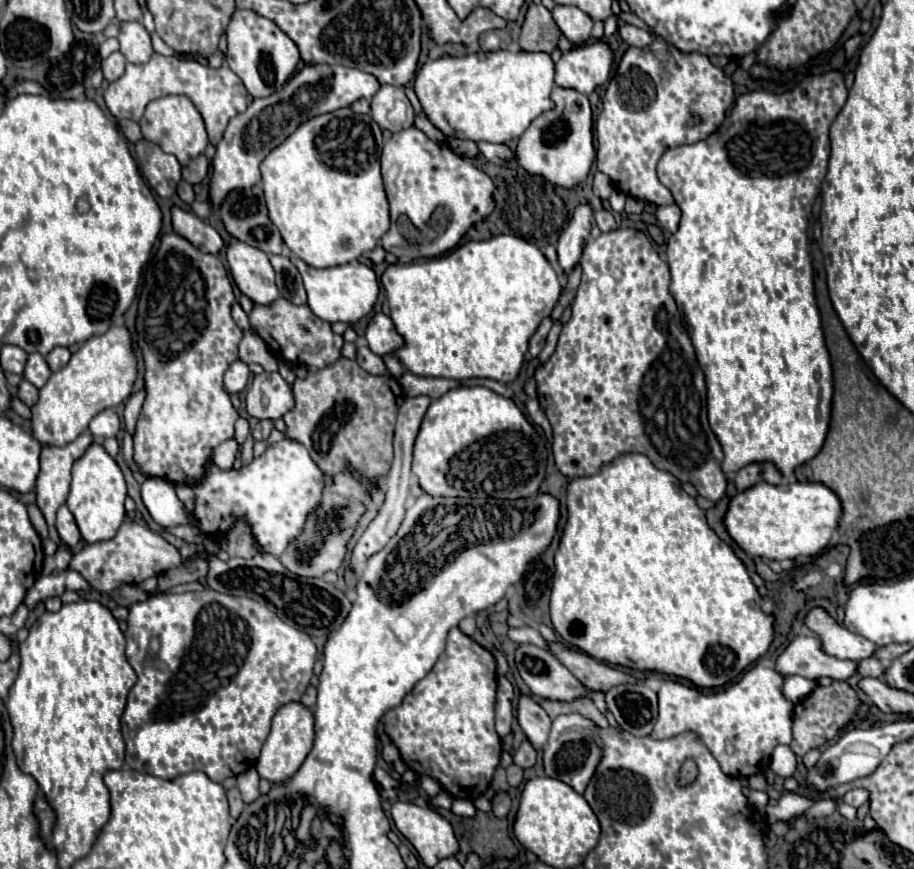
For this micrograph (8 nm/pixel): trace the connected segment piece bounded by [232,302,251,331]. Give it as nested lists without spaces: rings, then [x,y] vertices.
[[[236,302],[234,306],[232,306],[232,316],[234,316],[234,320],[236,324],[242,330],[249,330],[251,328],[249,317],[246,316],[246,312],[242,308],[240,308],[240,304]]]

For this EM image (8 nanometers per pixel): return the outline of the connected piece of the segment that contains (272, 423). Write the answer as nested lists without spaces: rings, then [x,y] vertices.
[[[260,420],[260,422],[256,424],[256,428],[252,430],[252,434],[254,434],[254,440],[268,440],[270,432],[272,432],[274,429],[285,434],[285,422],[282,422],[282,420]]]

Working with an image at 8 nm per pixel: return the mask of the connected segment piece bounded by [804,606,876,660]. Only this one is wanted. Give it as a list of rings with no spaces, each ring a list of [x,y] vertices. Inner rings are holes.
[[[816,606],[812,608],[806,618],[804,626],[820,640],[822,650],[828,656],[840,658],[840,660],[864,660],[872,656],[876,646],[868,642],[864,636],[852,634],[844,626],[840,626],[824,608]]]

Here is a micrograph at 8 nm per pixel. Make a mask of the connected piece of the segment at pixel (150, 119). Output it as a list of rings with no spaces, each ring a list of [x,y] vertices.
[[[162,96],[158,100],[152,100],[146,106],[146,112],[140,120],[140,128],[142,128],[142,136],[148,142],[158,144],[168,154],[174,154],[182,166],[186,166],[192,158],[202,154],[204,148],[208,146],[204,120],[196,110],[196,106],[186,96]]]

